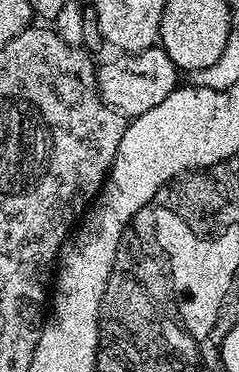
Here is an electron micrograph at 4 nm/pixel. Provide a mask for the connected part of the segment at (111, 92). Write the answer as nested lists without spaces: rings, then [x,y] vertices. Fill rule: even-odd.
[[[159,45],[147,50],[120,54],[97,70],[97,90],[102,102],[122,115],[134,119],[165,101],[179,85],[181,73]]]

